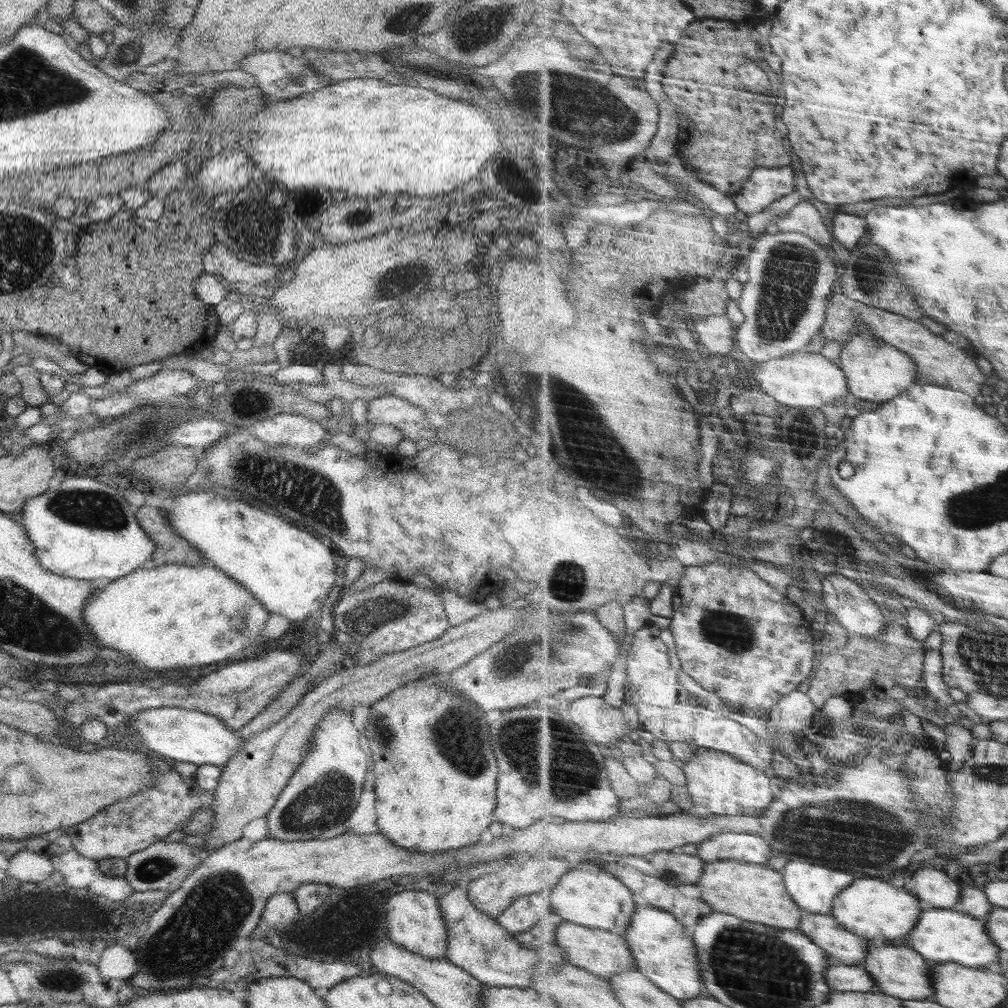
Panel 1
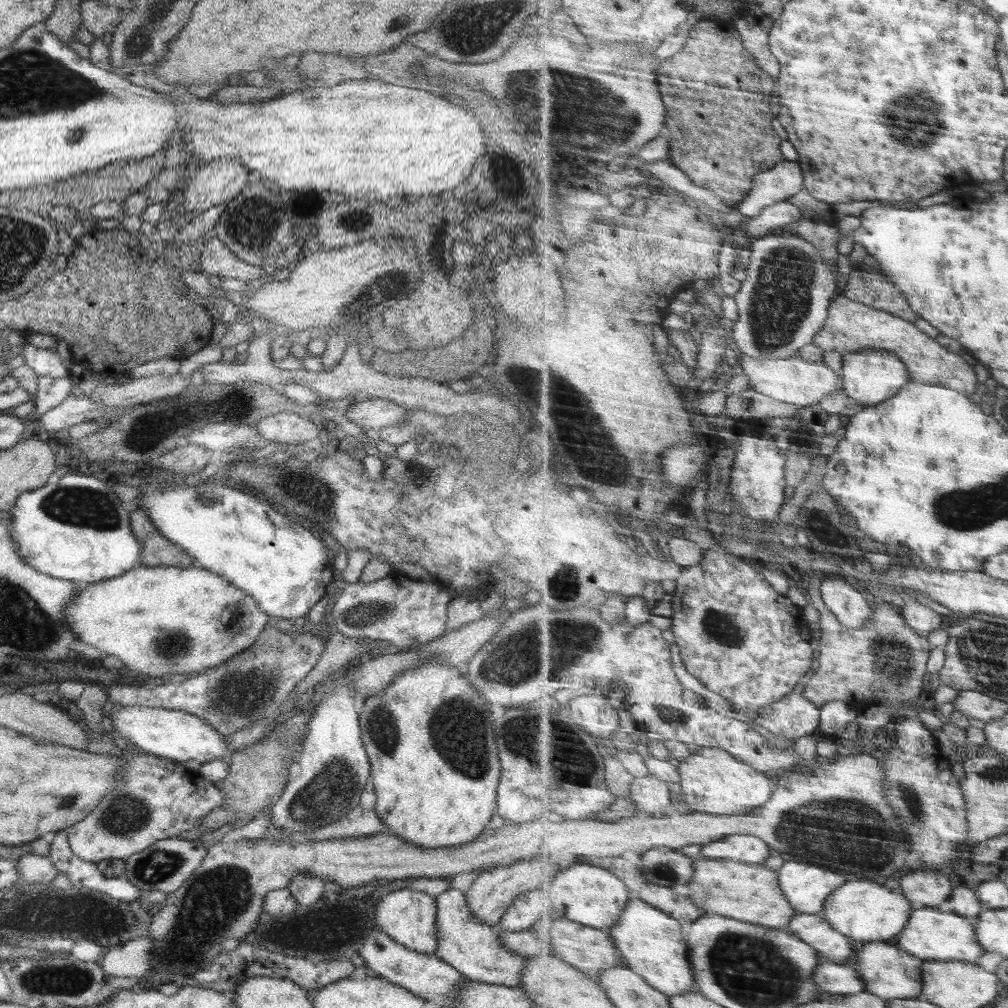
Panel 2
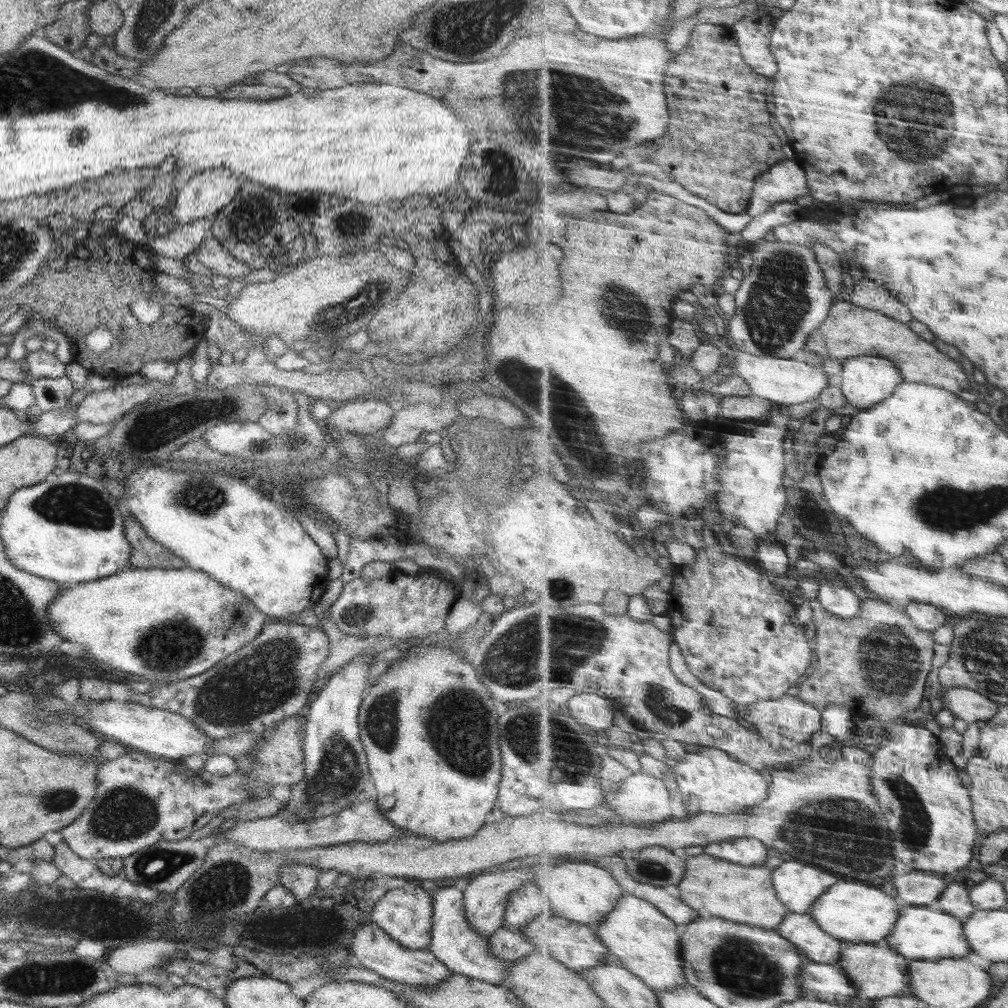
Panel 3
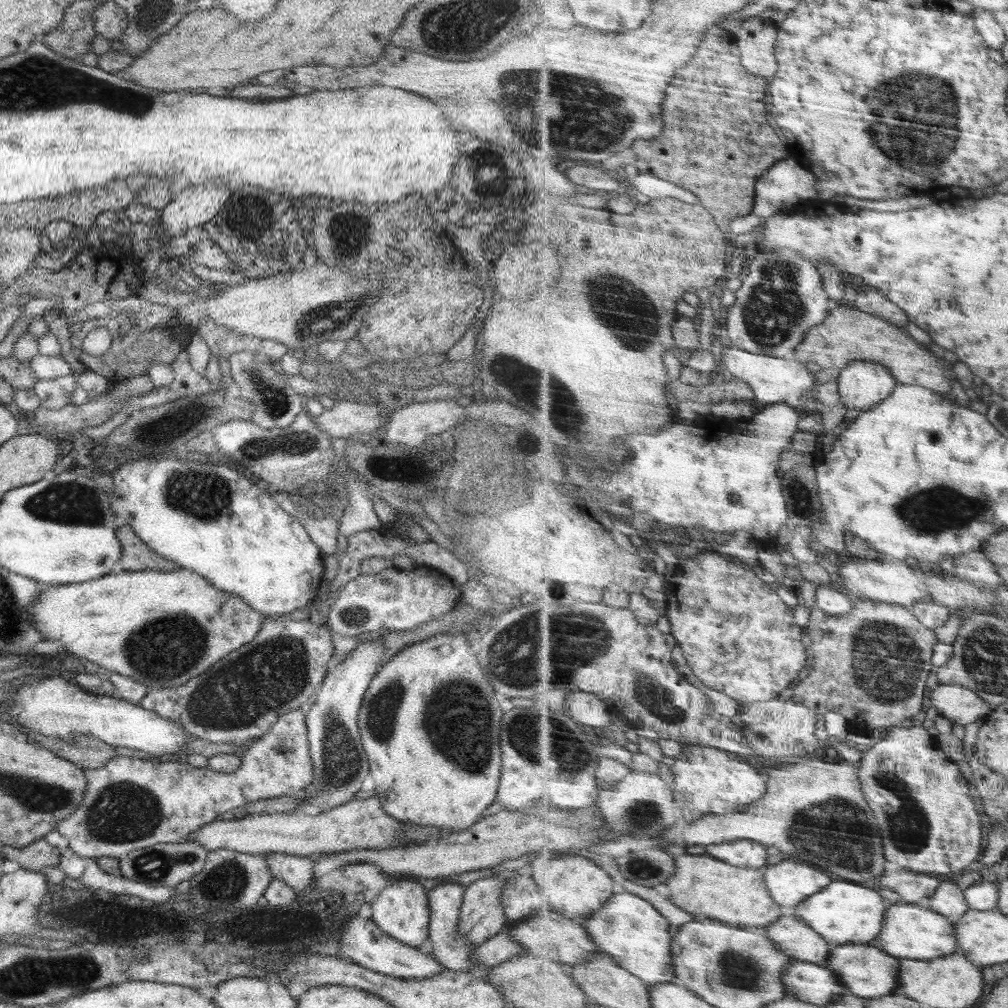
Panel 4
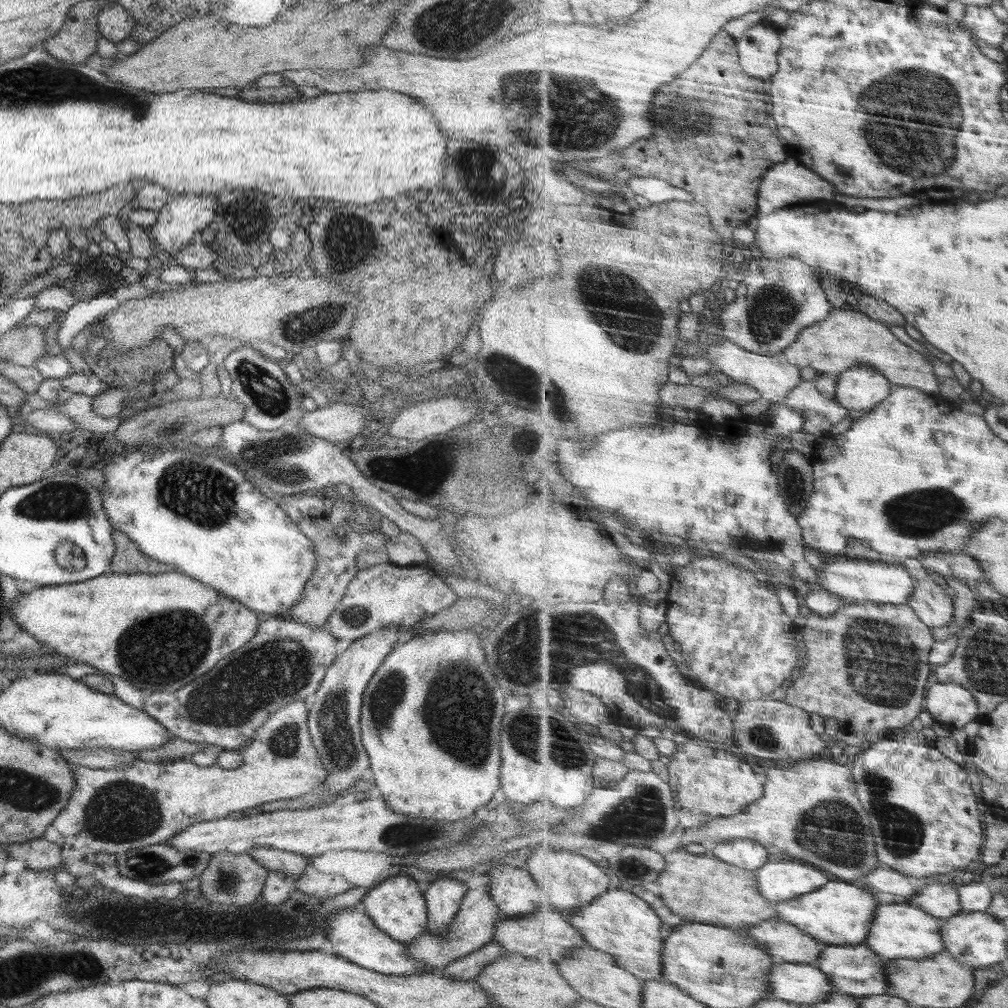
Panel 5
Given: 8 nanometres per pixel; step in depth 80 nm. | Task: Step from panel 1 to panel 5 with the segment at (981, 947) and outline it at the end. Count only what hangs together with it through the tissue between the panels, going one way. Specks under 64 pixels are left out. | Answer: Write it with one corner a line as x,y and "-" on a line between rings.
910,901
880,904
872,930
863,943
890,960
928,958
945,951
945,937
942,934
942,929
948,919
938,918

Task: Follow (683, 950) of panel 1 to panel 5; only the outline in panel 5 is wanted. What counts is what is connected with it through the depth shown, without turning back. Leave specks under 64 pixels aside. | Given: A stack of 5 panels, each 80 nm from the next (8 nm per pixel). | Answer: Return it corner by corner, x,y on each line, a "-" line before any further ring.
615,886
592,904
576,909
568,919
590,945
613,954
625,969
646,981
664,980
664,922
654,907
629,887

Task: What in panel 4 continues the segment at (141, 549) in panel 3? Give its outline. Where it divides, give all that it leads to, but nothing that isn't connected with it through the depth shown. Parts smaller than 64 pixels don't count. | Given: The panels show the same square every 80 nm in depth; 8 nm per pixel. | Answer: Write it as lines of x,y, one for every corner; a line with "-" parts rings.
122,524
118,526
115,535
122,547
122,556
117,563
117,568
140,572
140,570
158,570
158,572
170,572
176,568
170,560
156,554
147,544
142,542
131,526

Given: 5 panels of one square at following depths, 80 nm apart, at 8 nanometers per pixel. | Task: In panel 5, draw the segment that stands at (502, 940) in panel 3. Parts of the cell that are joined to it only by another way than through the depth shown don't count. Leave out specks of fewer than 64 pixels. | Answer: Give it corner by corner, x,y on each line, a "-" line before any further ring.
491,941
486,946
462,958
450,961
450,964
447,964
441,972
443,976
452,980
471,980
477,977
479,972
482,972
483,966
506,954
508,952
503,946

